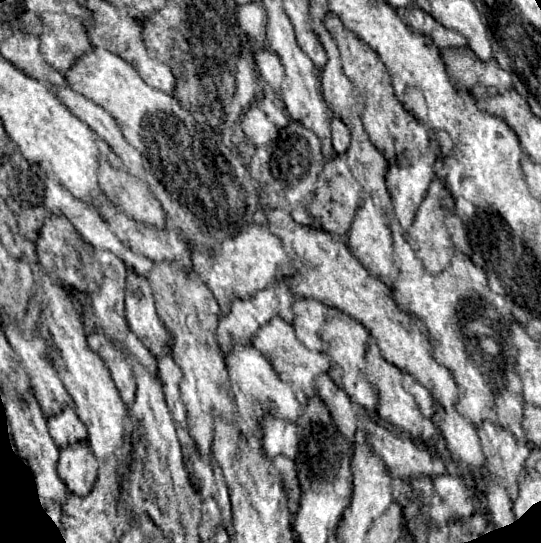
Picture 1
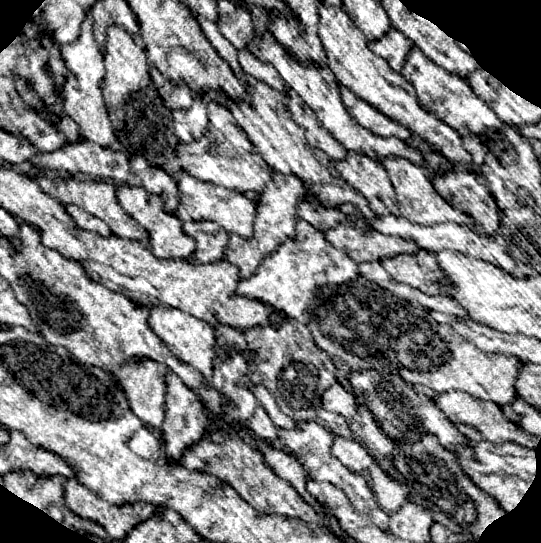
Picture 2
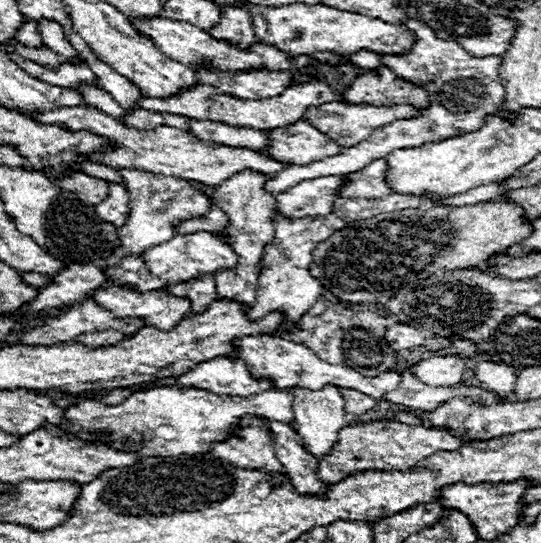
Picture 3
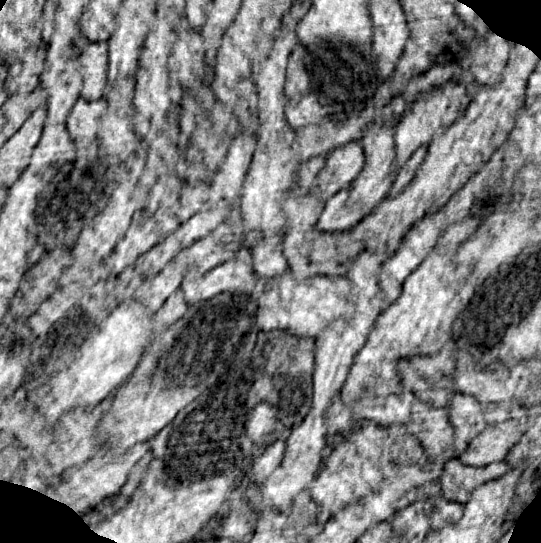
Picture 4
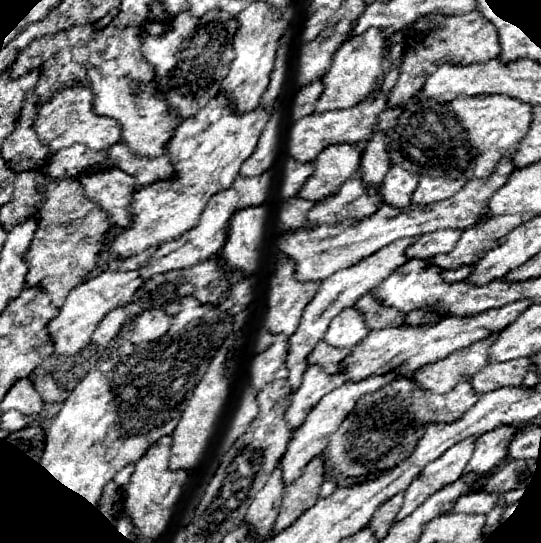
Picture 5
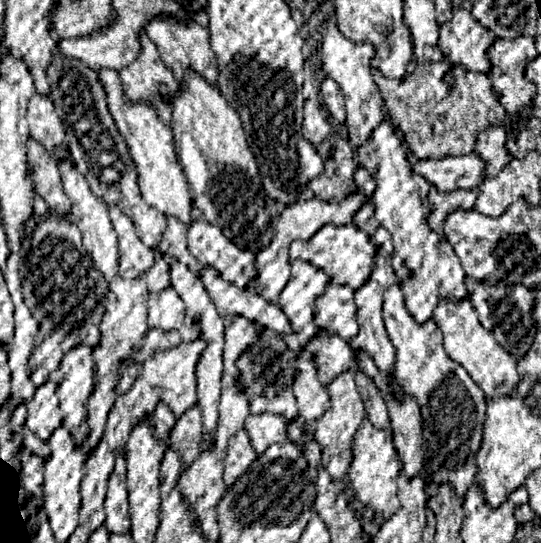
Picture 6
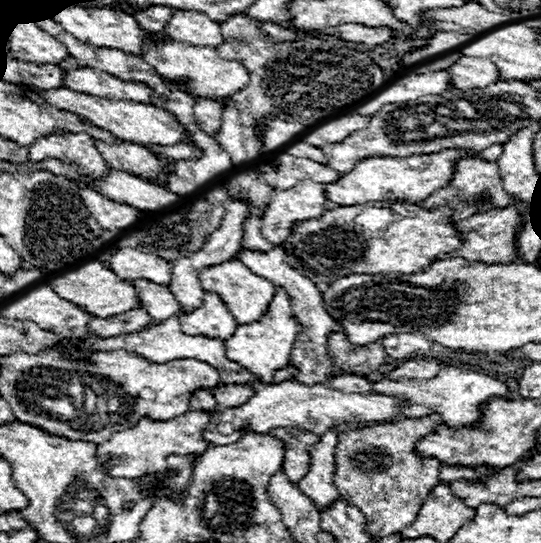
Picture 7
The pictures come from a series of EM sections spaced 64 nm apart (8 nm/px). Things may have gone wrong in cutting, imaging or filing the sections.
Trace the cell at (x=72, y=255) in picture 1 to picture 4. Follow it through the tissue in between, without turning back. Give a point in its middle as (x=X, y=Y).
(x=41, y=279)

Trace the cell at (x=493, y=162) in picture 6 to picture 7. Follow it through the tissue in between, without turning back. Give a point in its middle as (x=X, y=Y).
(x=344, y=521)

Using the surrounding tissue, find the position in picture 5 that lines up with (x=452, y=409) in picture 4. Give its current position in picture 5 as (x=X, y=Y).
(x=103, y=140)

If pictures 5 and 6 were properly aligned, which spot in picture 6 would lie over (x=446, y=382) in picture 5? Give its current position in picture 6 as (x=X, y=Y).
(x=68, y=363)

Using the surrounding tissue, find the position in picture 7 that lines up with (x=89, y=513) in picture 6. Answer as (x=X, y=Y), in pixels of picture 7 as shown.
(x=86, y=50)

